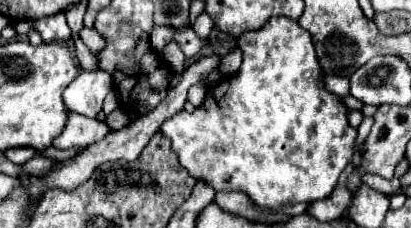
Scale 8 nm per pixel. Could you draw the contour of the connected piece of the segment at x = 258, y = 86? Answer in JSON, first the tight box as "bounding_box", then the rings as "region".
{"bounding_box":[160,17,358,209],"region":[[[272,17],[260,31],[240,35],[244,53],[242,67],[232,77],[208,87],[208,93],[192,113],[178,111],[160,125],[164,137],[172,141],[182,167],[208,183],[214,191],[242,191],[258,207],[284,209],[292,203],[312,203],[332,193],[340,173],[354,159],[358,129],[348,123],[348,107],[324,85],[324,73],[316,59],[312,35],[298,21]]]}

